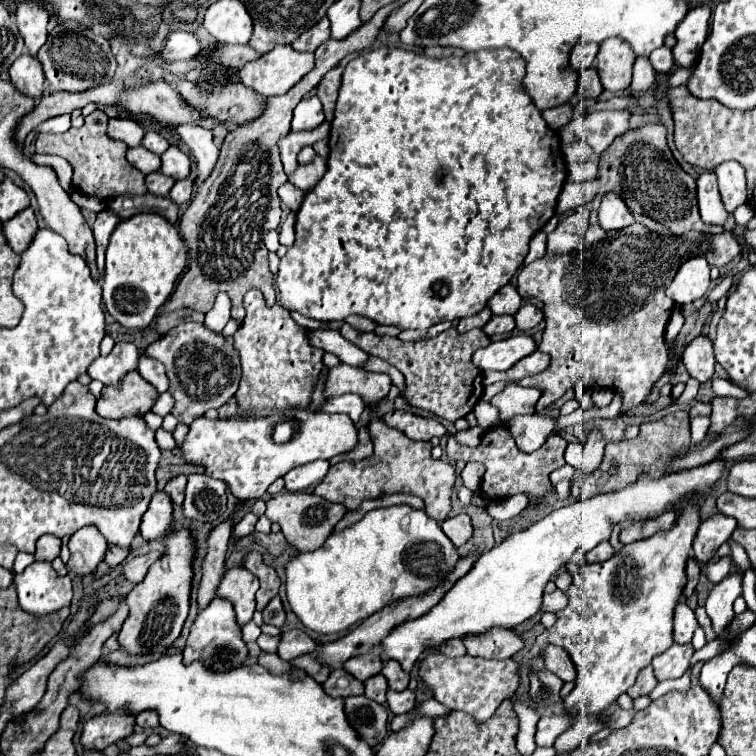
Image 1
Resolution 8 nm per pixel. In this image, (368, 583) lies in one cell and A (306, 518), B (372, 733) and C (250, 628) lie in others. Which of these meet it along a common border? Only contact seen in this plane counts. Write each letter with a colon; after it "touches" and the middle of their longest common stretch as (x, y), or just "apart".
A: touches (319, 546)
B: apart
C: apart

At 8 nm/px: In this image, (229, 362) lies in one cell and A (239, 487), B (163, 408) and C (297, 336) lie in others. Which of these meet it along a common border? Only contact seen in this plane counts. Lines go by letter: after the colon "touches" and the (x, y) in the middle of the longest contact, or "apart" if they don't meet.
A: touches (194, 419)
B: touches (173, 400)
C: touches (240, 365)

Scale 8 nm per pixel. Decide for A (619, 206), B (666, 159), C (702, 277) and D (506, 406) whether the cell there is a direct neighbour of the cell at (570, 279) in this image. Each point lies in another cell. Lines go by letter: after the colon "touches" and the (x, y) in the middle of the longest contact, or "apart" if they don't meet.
A: touches (614, 228)
B: touches (684, 233)
C: touches (677, 270)
D: touches (533, 386)

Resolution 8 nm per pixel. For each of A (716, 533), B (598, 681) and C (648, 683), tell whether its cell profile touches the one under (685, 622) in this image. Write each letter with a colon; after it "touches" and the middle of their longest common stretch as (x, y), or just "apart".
A: apart
B: touches (672, 621)
C: apart

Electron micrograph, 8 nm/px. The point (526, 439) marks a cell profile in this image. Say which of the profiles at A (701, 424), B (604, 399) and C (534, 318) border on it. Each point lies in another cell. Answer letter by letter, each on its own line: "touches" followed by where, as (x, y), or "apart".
A: apart
B: apart
C: apart

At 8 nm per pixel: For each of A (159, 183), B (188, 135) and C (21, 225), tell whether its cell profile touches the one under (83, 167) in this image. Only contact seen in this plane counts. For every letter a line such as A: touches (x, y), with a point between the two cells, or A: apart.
A: touches (145, 183)
B: apart
C: apart

